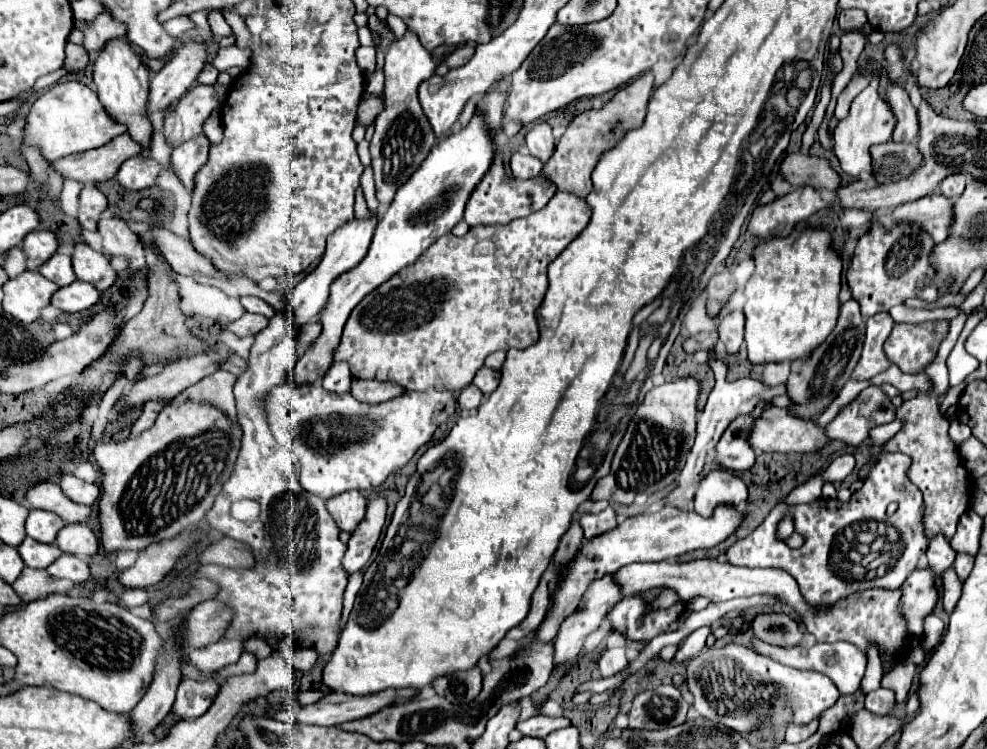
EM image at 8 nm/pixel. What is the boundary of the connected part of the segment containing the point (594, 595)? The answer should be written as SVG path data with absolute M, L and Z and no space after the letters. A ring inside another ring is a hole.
M605 574L603 578L593 580L593 582L589 584L587 592L583 594L577 610L575 610L573 614L569 614L569 616L565 618L565 622L563 622L563 626L559 628L559 634L557 634L557 638L555 638L555 664L563 664L563 662L567 662L567 660L573 660L573 658L581 652L585 638L601 626L601 622L605 620L607 612L609 612L617 602L621 602L623 598L625 598L625 596L623 596L623 590L621 590L621 586L613 580L613 574Z

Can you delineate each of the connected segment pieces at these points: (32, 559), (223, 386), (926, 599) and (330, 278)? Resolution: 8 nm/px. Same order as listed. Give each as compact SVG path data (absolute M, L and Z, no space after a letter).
M29 536L21 542L17 550L23 562L31 568L47 568L61 556L61 550L55 544L41 544Z
M217 370L215 374L203 378L203 382L187 388L185 392L181 392L177 398L171 400L171 404L175 402L183 402L187 398L195 398L195 400L207 400L207 402L215 402L215 406L219 406L225 414L231 414L231 418L237 420L235 414L235 400L233 400L233 384L235 384L237 376L225 372L225 370Z
M913 570L901 588L901 610L908 621L908 635L920 637L923 634L923 618L931 614L939 592L935 588L935 576L931 570Z
M371 212L369 218L353 218L353 220L345 222L331 234L331 238L327 238L327 250L325 250L319 266L313 272L309 272L305 276L305 280L299 282L289 296L291 306L295 308L295 314L299 314L299 322L307 322L307 318L315 318L327 304L329 288L335 282L335 278L347 270L355 268L365 258L373 232L375 232L375 226L377 226L377 212Z

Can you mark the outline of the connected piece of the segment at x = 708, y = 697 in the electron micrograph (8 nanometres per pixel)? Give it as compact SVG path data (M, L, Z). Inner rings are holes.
M727 644L723 648L705 648L699 656L691 658L687 662L687 686L691 694L695 696L695 710L713 722L721 722L737 732L751 732L759 728L763 722L771 722L773 728L781 728L789 724L789 720L807 722L811 718L819 718L819 714L827 708L831 708L839 700L837 686L819 672L805 672L791 666L785 666L781 662L775 662L767 656L755 654L749 648Z

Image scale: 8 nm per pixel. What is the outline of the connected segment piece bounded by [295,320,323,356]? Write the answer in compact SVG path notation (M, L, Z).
M315 320L315 322L307 322L307 324L303 324L303 326L299 328L299 332L295 334L297 354L299 354L299 356L305 354L305 352L311 348L311 344L319 338L321 330L323 330L323 326L321 326L319 320Z

